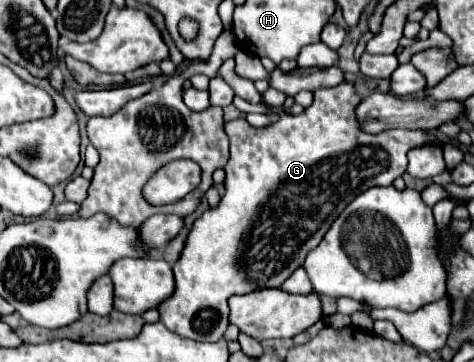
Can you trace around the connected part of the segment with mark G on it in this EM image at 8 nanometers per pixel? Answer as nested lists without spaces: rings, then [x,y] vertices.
[[[342,81],[340,85],[336,87],[322,87],[322,89],[316,89],[314,91],[314,103],[302,113],[302,115],[280,115],[280,119],[270,125],[270,127],[264,127],[264,129],[256,129],[252,127],[246,119],[234,119],[234,121],[228,121],[226,123],[226,135],[230,137],[230,161],[226,163],[224,171],[226,171],[226,195],[220,199],[218,207],[216,209],[208,209],[192,227],[190,235],[188,235],[188,241],[186,241],[186,247],[180,255],[180,259],[174,263],[174,277],[176,277],[176,291],[170,299],[166,299],[158,311],[160,311],[160,319],[162,323],[172,331],[172,333],[178,333],[180,337],[186,337],[186,339],[194,339],[194,341],[208,341],[208,343],[214,343],[218,339],[224,337],[226,329],[228,329],[228,299],[232,295],[244,295],[244,293],[250,293],[250,291],[256,291],[256,289],[266,289],[266,287],[280,287],[290,275],[292,271],[296,271],[308,251],[312,251],[320,241],[322,237],[326,235],[326,231],[330,229],[330,225],[334,223],[334,219],[338,217],[338,213],[342,213],[342,209],[356,197],[360,195],[362,191],[370,189],[370,187],[376,187],[376,185],[392,185],[392,181],[396,177],[400,177],[404,171],[406,171],[406,153],[408,149],[412,147],[418,147],[418,145],[442,145],[440,139],[436,139],[434,135],[426,133],[426,131],[408,131],[408,129],[390,129],[390,131],[382,131],[382,133],[366,133],[358,127],[358,119],[356,119],[356,107],[358,107],[358,101],[362,101],[362,97],[356,93],[354,89],[354,83],[348,83],[348,81]]]

